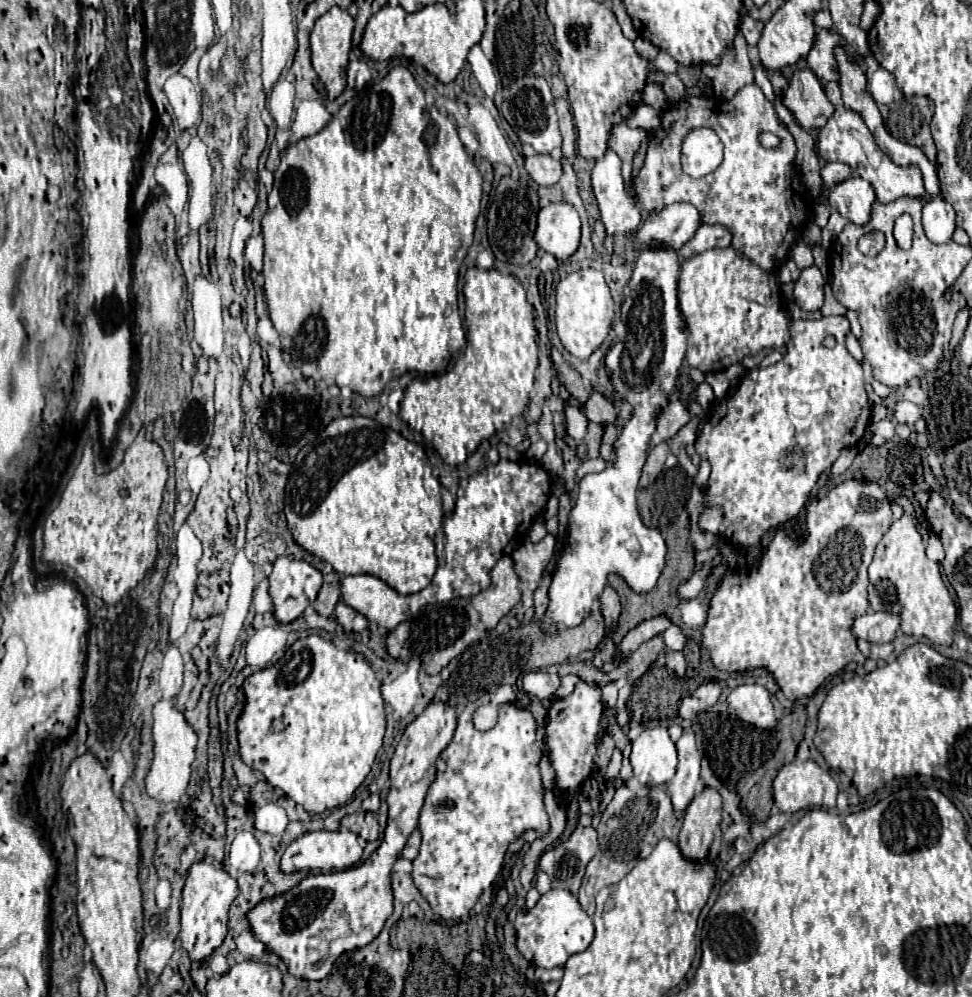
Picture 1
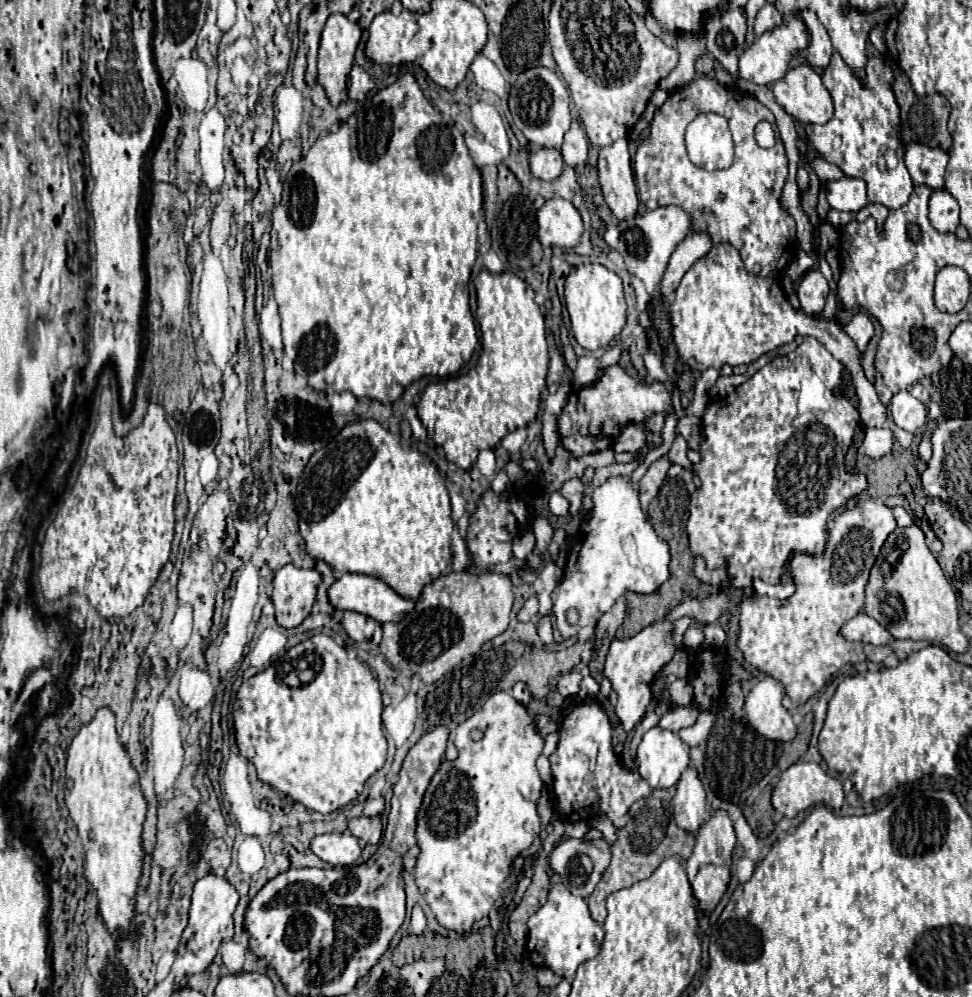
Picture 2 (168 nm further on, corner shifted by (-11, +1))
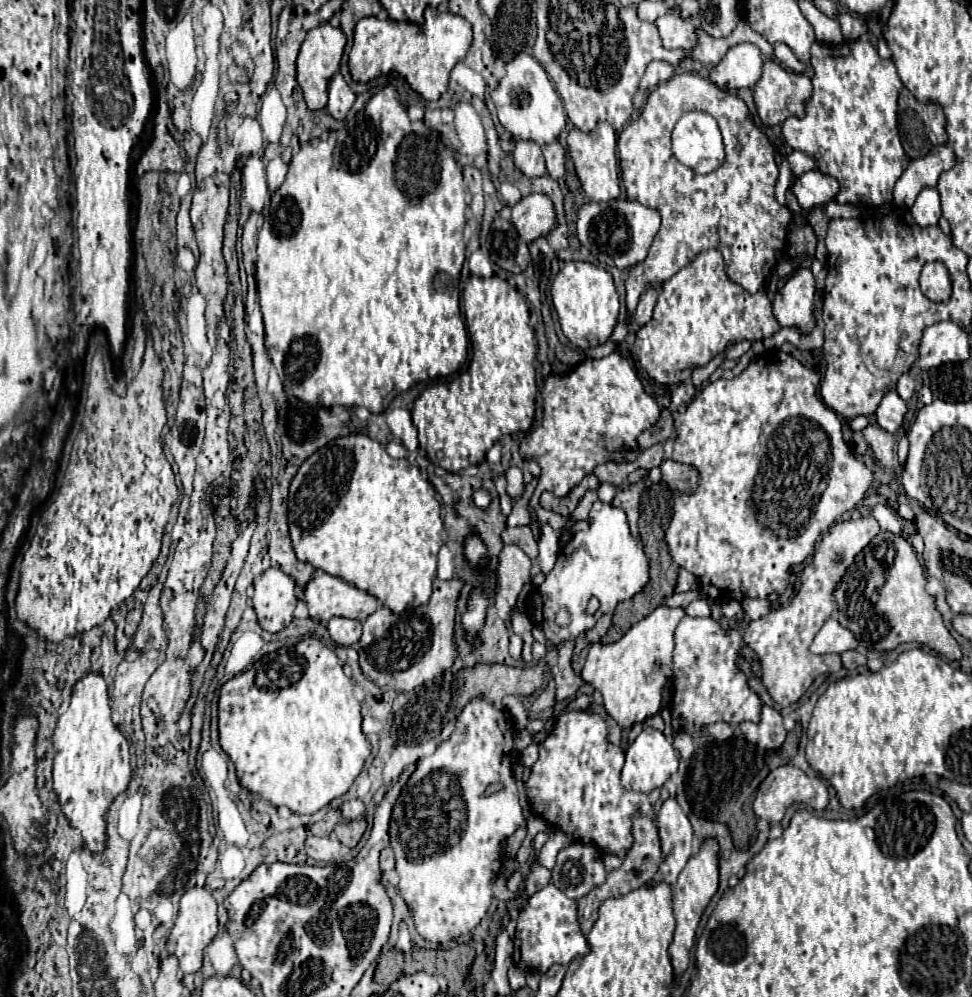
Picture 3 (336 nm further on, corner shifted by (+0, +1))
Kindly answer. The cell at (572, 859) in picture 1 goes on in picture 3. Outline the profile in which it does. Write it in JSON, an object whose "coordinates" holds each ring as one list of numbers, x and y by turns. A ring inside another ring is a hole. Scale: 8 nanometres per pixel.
{"coordinates":[[575,842,563,848,553,868,553,884,569,898,577,900,605,882,605,866,595,846]]}

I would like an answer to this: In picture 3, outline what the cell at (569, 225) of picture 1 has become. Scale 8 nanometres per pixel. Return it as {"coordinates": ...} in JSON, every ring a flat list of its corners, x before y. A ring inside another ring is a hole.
{"coordinates":[[545,194,525,196,511,208,511,220,519,232,519,238,525,242,543,238,549,234,549,230,553,230,553,226,557,226,553,202,549,202]]}

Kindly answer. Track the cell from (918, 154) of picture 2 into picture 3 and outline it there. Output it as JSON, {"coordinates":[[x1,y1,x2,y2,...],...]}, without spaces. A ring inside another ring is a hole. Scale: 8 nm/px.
{"coordinates":[[945,144,935,146,927,156,911,162,895,184,895,192,893,192,895,204,901,208,911,208,917,194,925,186,935,186,939,174,949,170,953,164,955,164,955,154]]}

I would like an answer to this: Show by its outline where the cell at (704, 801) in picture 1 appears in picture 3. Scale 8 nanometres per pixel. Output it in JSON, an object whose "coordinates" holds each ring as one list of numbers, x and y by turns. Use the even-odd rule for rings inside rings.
{"coordinates":[[705,838,699,846,699,852,689,858,689,862,679,874,679,880,673,886,673,914,677,920,677,928,675,928,675,940,669,948,669,956,677,974,683,972,689,964,689,950,695,942,695,930,699,926,703,910,717,892,717,886,719,886,719,844,715,838]]}

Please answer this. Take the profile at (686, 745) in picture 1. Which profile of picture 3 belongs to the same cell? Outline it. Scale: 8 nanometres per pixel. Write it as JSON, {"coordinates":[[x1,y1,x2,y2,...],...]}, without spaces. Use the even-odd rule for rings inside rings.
{"coordinates":[[667,798,657,814,657,826,661,836,661,848,665,862,657,870,653,882,675,884,677,874,687,864,693,854,693,828,689,818,685,818,677,798]]}

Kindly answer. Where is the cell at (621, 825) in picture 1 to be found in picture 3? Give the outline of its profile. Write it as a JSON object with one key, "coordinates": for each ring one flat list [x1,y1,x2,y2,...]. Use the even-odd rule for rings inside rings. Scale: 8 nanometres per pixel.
{"coordinates":[[635,814,633,816,633,846,627,850,625,858,623,858,623,864,621,868,613,870,607,874,605,882,597,888,593,888,587,896,579,898,577,900,577,910,579,910,579,924,581,924,581,932,583,934,589,934,595,918,597,918,597,908,599,904,609,898,609,896,619,896,619,894,627,894,643,884,649,884,655,876,655,872,659,870,659,866,663,864,665,856,661,852,661,838,659,838,659,830,657,830,657,824,655,824,655,818,651,814]]}

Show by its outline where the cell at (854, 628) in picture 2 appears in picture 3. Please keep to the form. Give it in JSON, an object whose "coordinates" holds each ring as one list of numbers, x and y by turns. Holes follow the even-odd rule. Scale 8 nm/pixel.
{"coordinates":[[829,618,823,624,823,628,817,632,817,636,811,644,813,654,831,654,831,652,841,654,851,648,857,648,855,634,849,628,841,626,835,618]]}

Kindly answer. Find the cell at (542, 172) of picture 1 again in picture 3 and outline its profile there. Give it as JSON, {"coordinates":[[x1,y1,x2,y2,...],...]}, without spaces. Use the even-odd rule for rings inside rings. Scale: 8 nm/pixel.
{"coordinates":[[519,140,515,150,513,150,513,160,515,166,525,174,525,176,543,176,545,170,545,158,543,158,543,148,535,142,523,142]]}

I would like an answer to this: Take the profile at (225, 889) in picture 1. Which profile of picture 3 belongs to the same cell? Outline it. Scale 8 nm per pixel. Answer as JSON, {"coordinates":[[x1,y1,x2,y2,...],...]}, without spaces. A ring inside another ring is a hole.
{"coordinates":[[201,886,189,888,181,896,179,916,177,916,177,922,171,930,169,942,167,942,167,952,179,960,179,970,183,974,197,972,201,968,203,950,215,938,215,934,217,934,217,902,215,902,213,894,209,894,209,890,201,888]]}

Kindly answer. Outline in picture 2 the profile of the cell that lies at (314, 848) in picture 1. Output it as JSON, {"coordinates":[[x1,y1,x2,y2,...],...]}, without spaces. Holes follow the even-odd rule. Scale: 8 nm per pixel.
{"coordinates":[[348,832,320,834,312,840,310,850,324,862,330,862,332,866,350,866,360,858,362,852,358,840]]}

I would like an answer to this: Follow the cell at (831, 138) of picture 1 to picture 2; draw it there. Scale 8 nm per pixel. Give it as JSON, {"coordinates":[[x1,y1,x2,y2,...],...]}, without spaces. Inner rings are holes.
{"coordinates":[[838,52,832,54,828,68,824,70,824,86,834,100,834,116,818,126,806,126,806,138,810,146,822,154,824,160,836,164,846,176,866,182,868,200,884,204,890,210,904,206,912,194,912,180,900,152,900,108,892,90,894,72,880,56,868,56,864,78,858,78,854,70,842,60],[882,148,890,148,898,156,896,168,888,168,882,156]]}

